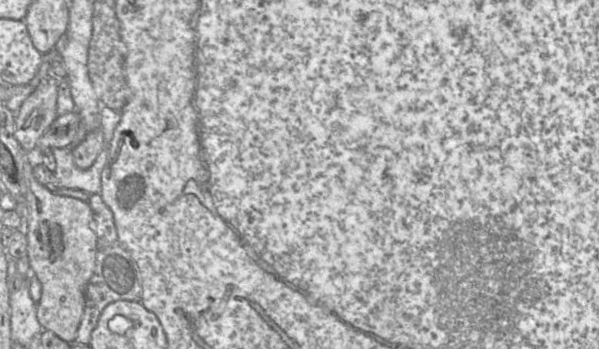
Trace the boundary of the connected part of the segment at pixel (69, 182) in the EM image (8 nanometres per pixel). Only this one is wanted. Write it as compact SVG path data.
M53 148L53 156L56 161L54 175L62 187L66 189L80 189L89 194L100 194L101 173L108 159L107 148L97 156L93 165L86 169L79 169L68 148Z

